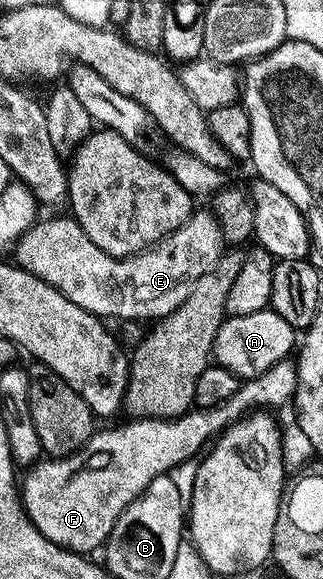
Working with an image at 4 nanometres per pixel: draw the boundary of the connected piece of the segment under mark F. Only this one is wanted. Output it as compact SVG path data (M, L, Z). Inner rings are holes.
M287 359L259 377L243 380L236 395L214 409L194 407L180 417L134 419L123 429L97 430L86 444L87 451L100 454L91 465L76 470L73 458L50 457L35 462L25 472L25 477L23 474L20 490L26 516L52 543L71 553L93 554L93 549L101 550L110 540L110 532L120 514L142 494L152 479L169 474L178 464L197 458L222 430L251 410L289 402L297 387L298 366Z

